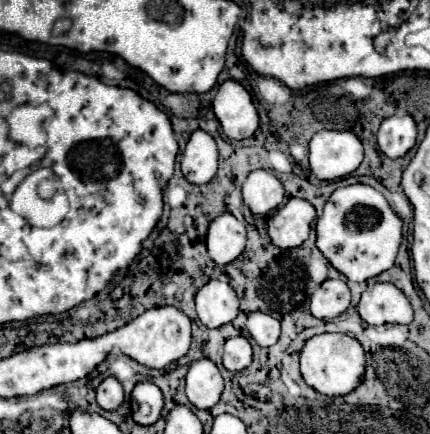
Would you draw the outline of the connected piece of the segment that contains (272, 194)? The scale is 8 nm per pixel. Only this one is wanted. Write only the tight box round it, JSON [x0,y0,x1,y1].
[242,170,284,214]

